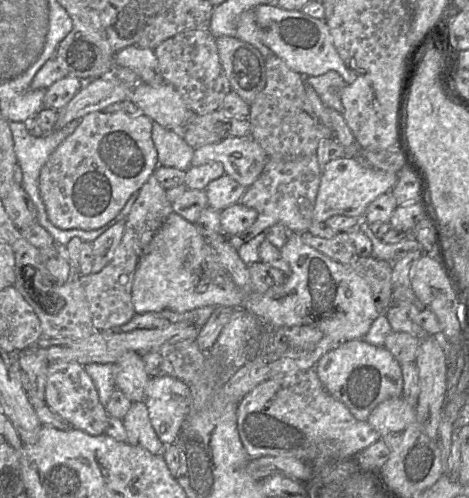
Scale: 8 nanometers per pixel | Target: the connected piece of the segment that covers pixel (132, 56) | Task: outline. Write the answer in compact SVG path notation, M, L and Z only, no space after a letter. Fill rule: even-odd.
M137 45L127 46L115 53L116 67L131 69L139 77L139 81L157 85L163 82L158 59L154 50Z

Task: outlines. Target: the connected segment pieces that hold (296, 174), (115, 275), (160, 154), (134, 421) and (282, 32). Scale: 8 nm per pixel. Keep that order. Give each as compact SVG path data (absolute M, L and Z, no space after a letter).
M316 154L292 160L268 158L261 174L245 189L240 200L243 205L257 211L257 218L244 232L227 237L231 245L237 250L242 244L275 224L283 224L290 232L300 235L308 231L320 180L321 171Z
M151 174L139 189L125 218L124 233L112 259L99 272L80 276L95 331L116 331L116 327L127 323L135 314L131 291L138 261L154 234L172 212L172 203L166 198L166 189Z
M152 121L152 140L157 150L158 165L174 167L186 171L191 165L194 150L182 136L181 131L169 130L156 121Z
M145 401L133 402L122 421L130 445L142 447L156 455L163 455L166 446L158 438L151 424Z
M262 4L254 9L256 23L263 43L281 58L293 71L302 76L320 76L328 71L338 72L347 84L356 76L339 56L324 20L313 18L304 12L280 8L275 4Z

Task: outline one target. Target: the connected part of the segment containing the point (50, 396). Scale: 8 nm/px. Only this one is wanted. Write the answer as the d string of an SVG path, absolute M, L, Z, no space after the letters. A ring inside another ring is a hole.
M67 361L50 362L44 401L52 411L69 422L73 428L92 436L105 433L109 414L100 402L96 386L83 365Z

